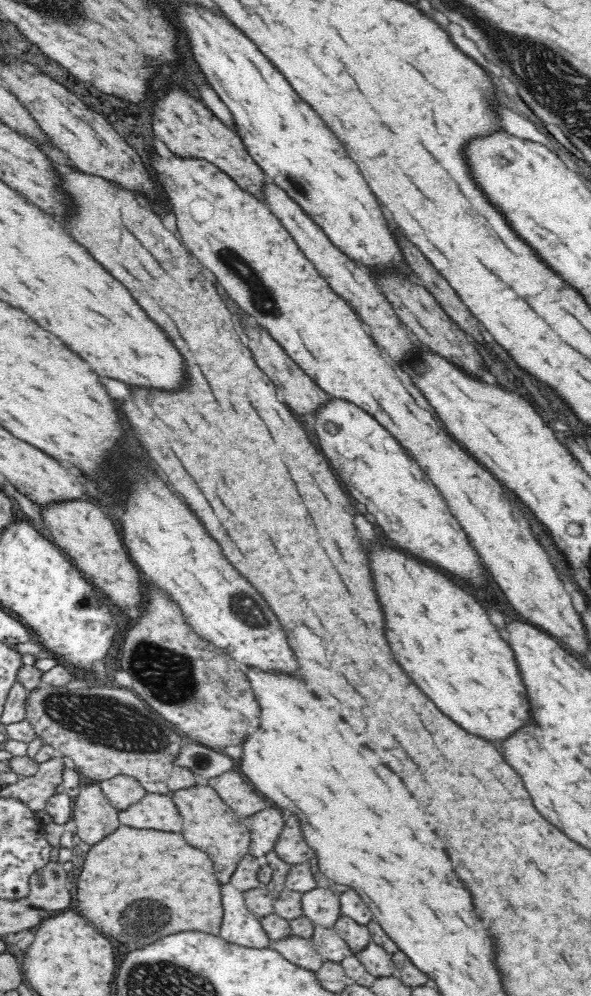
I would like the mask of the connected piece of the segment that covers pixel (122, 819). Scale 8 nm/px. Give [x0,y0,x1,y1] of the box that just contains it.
[119,793,182,832]

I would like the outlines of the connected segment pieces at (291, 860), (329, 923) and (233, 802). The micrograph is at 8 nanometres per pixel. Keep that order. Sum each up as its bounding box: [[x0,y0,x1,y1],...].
[[273,816,316,865],[301,886,342,928],[210,770,266,818]]

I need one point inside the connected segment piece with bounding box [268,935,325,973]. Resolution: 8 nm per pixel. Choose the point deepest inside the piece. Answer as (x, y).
(301, 951)

